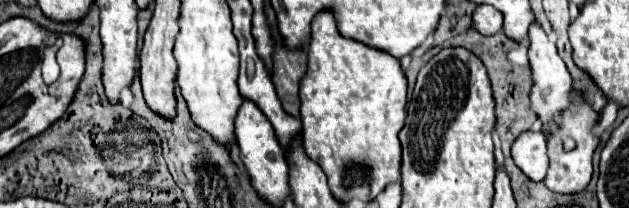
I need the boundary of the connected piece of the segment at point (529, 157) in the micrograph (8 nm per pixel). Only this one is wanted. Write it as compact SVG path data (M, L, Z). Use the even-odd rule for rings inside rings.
M523 132L511 146L513 162L521 172L535 182L543 182L547 176L547 142L541 132Z

